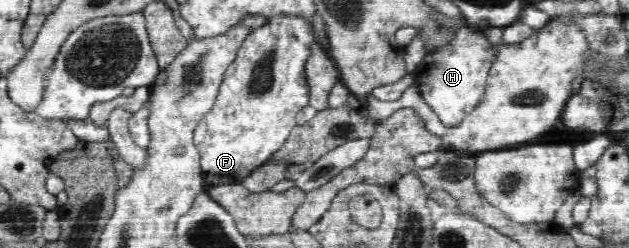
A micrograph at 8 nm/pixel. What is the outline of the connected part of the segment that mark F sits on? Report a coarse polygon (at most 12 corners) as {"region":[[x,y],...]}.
{"region":[[303,17],[244,39],[194,130],[207,186],[272,159],[309,104]]}

